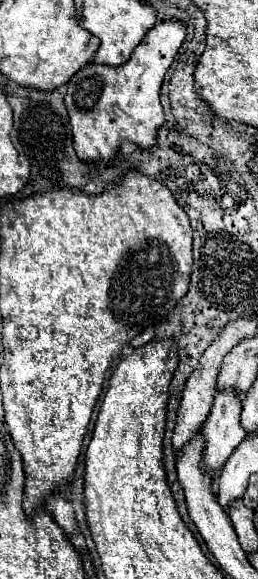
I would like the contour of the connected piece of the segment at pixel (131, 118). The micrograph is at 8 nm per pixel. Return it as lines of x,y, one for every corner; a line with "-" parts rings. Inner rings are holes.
157,22
141,40
141,44
133,50
131,58
121,64
121,66
101,66
101,64
87,64
85,68
81,68
71,82
67,84
67,94
65,94
65,106
69,112
69,122
71,122
71,130
73,130
73,142
75,142
75,152
79,154
79,158
87,164
93,162
109,162
119,146
123,142
133,142
143,150
151,150
157,142
157,130
163,126
163,108
159,104
159,90
161,90
161,82
163,76
167,72
167,68
171,66
175,54
179,52
181,44
185,40
185,26
181,22

